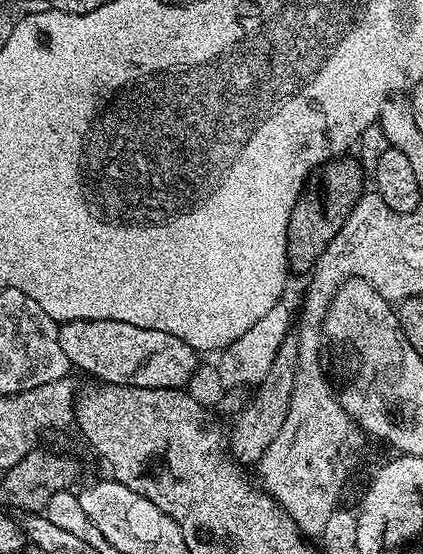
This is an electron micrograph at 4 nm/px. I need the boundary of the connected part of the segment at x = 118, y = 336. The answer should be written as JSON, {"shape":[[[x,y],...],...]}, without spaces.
{"shape":[[[80,319],[70,323],[62,323],[59,327],[59,345],[63,345],[63,353],[67,353],[70,364],[81,371],[86,371],[89,375],[94,375],[94,380],[103,383],[114,383],[115,385],[127,385],[128,387],[146,387],[155,389],[156,387],[180,387],[186,386],[185,382],[197,371],[198,352],[194,351],[191,345],[187,345],[179,337],[171,333],[163,333],[159,329],[139,329],[139,325],[127,325],[127,321],[107,321],[106,319]]]}

